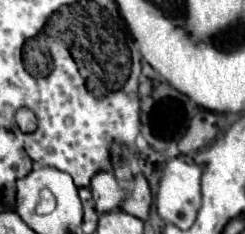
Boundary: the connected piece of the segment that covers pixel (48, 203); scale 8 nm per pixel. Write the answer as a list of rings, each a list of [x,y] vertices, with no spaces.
[[[40,192],[40,202],[36,206],[36,214],[50,214],[54,210],[54,196],[50,192]]]

